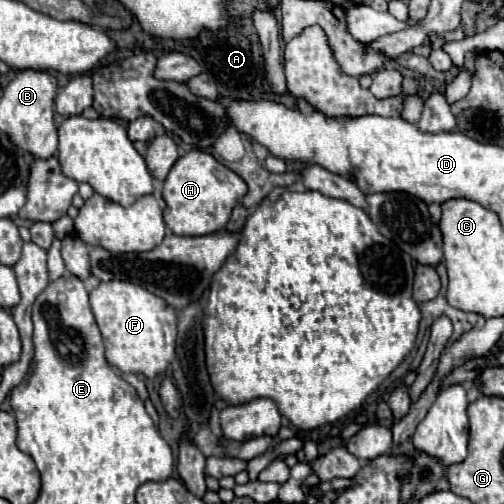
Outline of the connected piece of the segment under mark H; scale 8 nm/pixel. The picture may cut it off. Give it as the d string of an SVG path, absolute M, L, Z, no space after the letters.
M190 150L176 160L170 174L164 180L164 222L178 236L206 236L222 230L230 220L232 208L238 204L238 198L248 192L246 182L220 164L212 154L202 150Z

